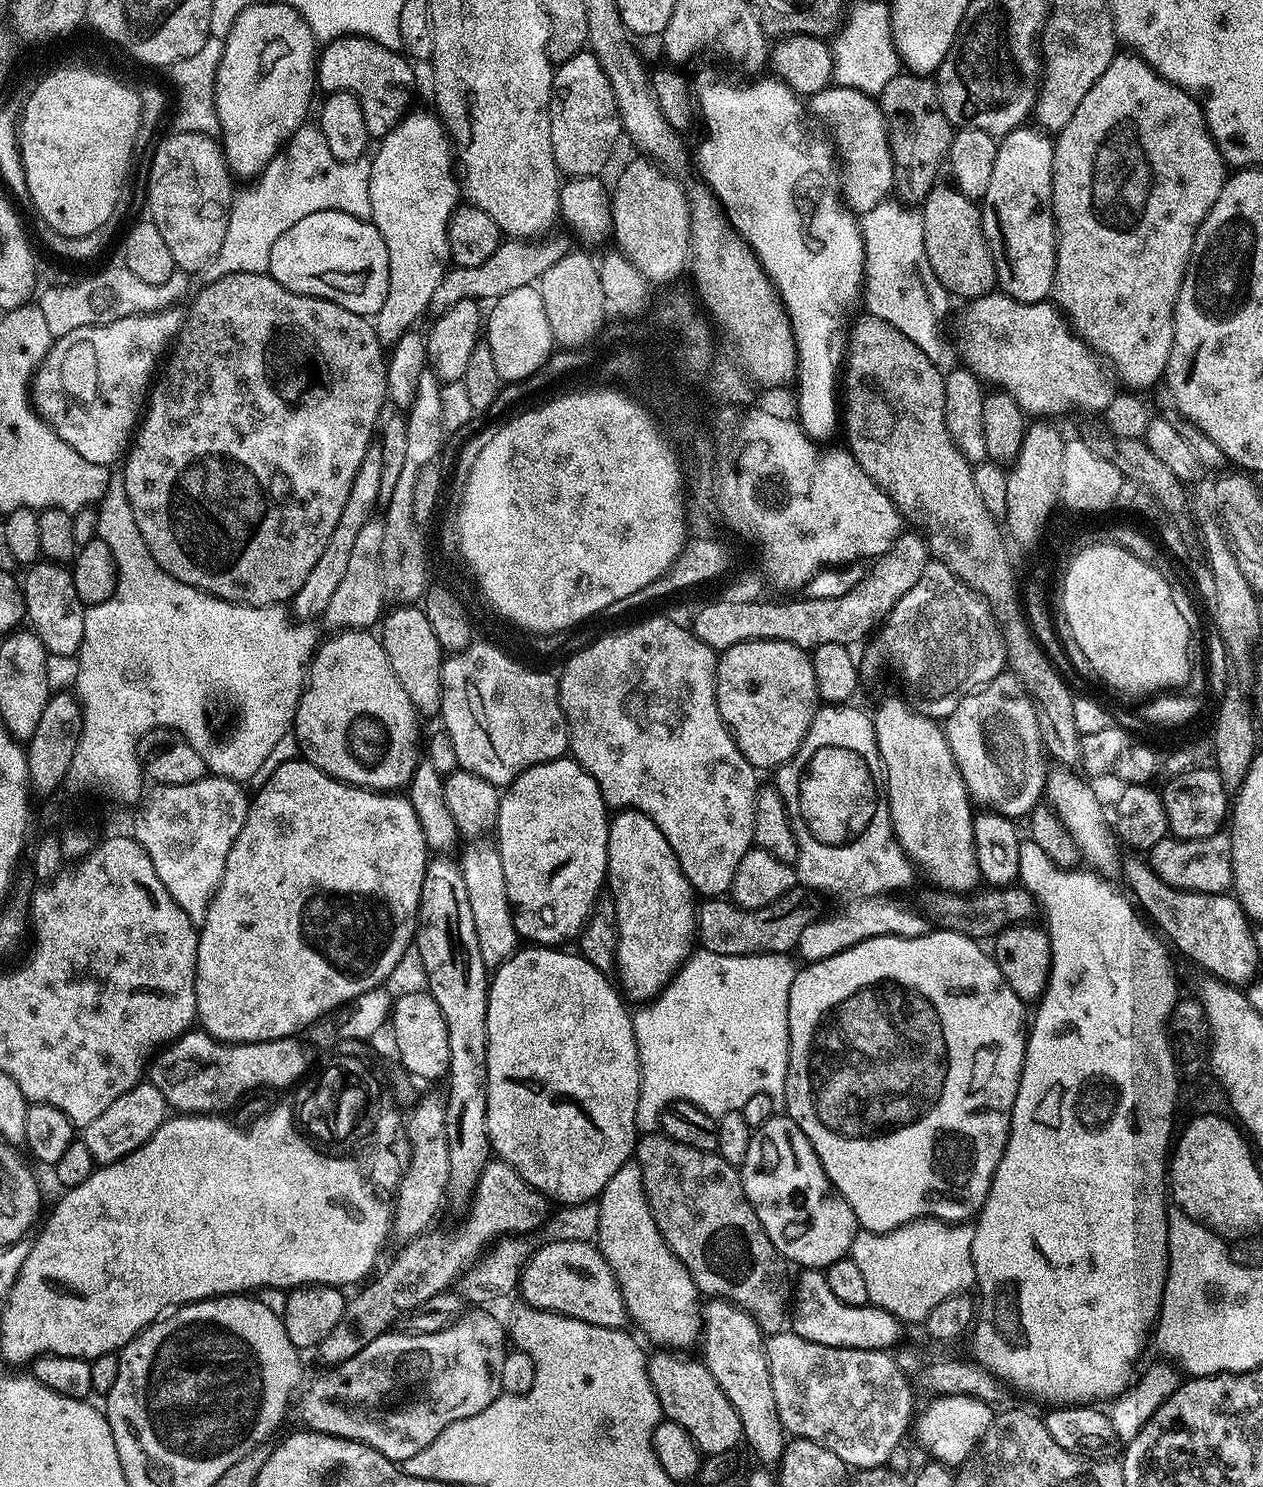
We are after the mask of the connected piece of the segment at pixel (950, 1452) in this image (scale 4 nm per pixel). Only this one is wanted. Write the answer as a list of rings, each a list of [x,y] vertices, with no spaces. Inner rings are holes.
[[[938,1396],[927,1401],[929,1404],[914,1420],[916,1440],[929,1452],[933,1461],[949,1466],[959,1466],[976,1449],[986,1430],[992,1425],[993,1405],[972,1396]]]

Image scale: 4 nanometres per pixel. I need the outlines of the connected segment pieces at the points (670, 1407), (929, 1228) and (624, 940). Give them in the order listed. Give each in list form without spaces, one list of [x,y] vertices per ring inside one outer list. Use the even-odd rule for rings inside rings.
[[[656,1350],[648,1356],[650,1382],[658,1394],[661,1413],[682,1426],[705,1457],[741,1447],[744,1435],[738,1410],[730,1406],[730,1398],[726,1398],[714,1374],[699,1359],[679,1360],[676,1356],[679,1355],[672,1350]]]
[[[919,1218],[911,1220],[909,1224],[902,1224],[889,1232],[866,1232],[863,1230],[857,1231],[850,1258],[858,1266],[858,1270],[862,1270],[862,1279],[866,1281],[866,1294],[868,1295],[868,1304],[873,1308],[881,1308],[890,1314],[894,1314],[896,1319],[903,1322],[905,1325],[919,1325],[928,1317],[930,1310],[934,1310],[934,1306],[938,1306],[938,1302],[942,1302],[945,1298],[950,1298],[959,1292],[968,1292],[975,1285],[976,1271],[974,1270],[974,1262],[972,1261],[972,1243],[974,1242],[974,1227],[968,1222],[949,1222],[937,1218]]]
[[[620,810],[611,817],[606,888],[616,904],[618,918],[614,972],[620,975],[619,987],[629,1001],[651,1002],[694,951],[698,896],[682,874],[670,842],[646,814]]]

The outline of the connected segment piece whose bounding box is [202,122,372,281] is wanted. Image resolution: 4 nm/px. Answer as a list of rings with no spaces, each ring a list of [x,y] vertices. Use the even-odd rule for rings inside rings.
[[[308,122],[288,137],[263,172],[255,179],[253,188],[237,195],[228,215],[226,238],[222,250],[202,276],[205,281],[217,280],[231,272],[267,273],[270,250],[294,222],[318,210],[338,210],[359,220],[368,220],[370,210],[370,163],[367,159],[339,160],[330,154],[326,138],[315,123]]]

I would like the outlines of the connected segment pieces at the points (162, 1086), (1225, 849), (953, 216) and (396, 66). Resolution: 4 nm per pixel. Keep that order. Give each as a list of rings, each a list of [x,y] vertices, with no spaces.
[[[189,1030],[156,1054],[147,1069],[146,1076],[150,1083],[160,1091],[169,1109],[177,1113],[224,1114],[227,1113],[224,1112],[227,1108],[234,1107],[235,1109],[249,1093],[254,1093],[259,1089],[282,1090],[288,1087],[291,1089],[297,1082],[303,1081],[309,1071],[308,1056],[298,1041],[299,1039],[296,1038],[285,1038],[259,1040],[253,1044],[225,1044],[222,1040],[215,1040],[209,1032]]]
[[[1223,831],[1197,840],[1177,840],[1169,834],[1146,853],[1149,866],[1181,892],[1223,892],[1232,888],[1232,838]]]
[[[937,186],[925,198],[922,205],[922,230],[926,242],[926,258],[930,258],[930,266],[934,274],[938,274],[938,282],[953,297],[961,296],[961,301],[977,300],[979,296],[987,296],[997,287],[996,267],[990,246],[986,242],[986,234],[982,230],[982,218],[977,201],[966,198],[954,186]]]
[[[340,36],[323,45],[318,56],[318,88],[321,93],[352,92],[360,99],[369,137],[382,138],[409,115],[416,72],[407,55],[365,36]]]

